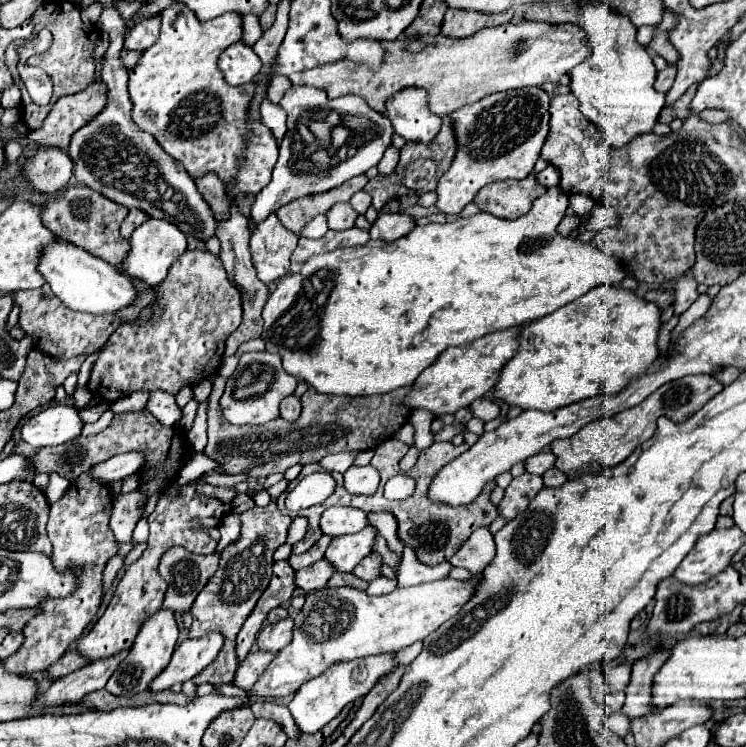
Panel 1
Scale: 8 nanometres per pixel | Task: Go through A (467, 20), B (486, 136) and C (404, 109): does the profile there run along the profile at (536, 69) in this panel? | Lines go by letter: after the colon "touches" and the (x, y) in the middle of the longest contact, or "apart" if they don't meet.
A: touches (476, 31)
B: touches (493, 93)
C: touches (414, 86)

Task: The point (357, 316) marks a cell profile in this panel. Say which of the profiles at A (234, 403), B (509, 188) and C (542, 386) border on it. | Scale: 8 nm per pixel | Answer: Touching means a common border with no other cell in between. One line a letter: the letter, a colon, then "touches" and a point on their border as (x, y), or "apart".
A: touches (282, 363)
B: touches (519, 216)
C: touches (572, 301)

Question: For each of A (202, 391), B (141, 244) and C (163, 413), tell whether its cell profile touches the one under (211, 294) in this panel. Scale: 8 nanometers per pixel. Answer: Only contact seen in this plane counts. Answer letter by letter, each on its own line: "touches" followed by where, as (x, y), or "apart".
A: touches (199, 381)
B: touches (169, 268)
C: touches (162, 389)

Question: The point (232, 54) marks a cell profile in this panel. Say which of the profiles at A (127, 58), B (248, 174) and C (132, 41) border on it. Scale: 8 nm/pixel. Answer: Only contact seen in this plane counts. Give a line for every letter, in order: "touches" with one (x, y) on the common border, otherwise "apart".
A: apart
B: touches (219, 58)
C: apart

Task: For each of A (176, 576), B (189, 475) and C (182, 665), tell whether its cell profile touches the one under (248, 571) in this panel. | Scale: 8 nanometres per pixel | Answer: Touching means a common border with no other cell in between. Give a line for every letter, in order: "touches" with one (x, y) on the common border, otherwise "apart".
A: touches (207, 582)
B: apart
C: touches (219, 652)

